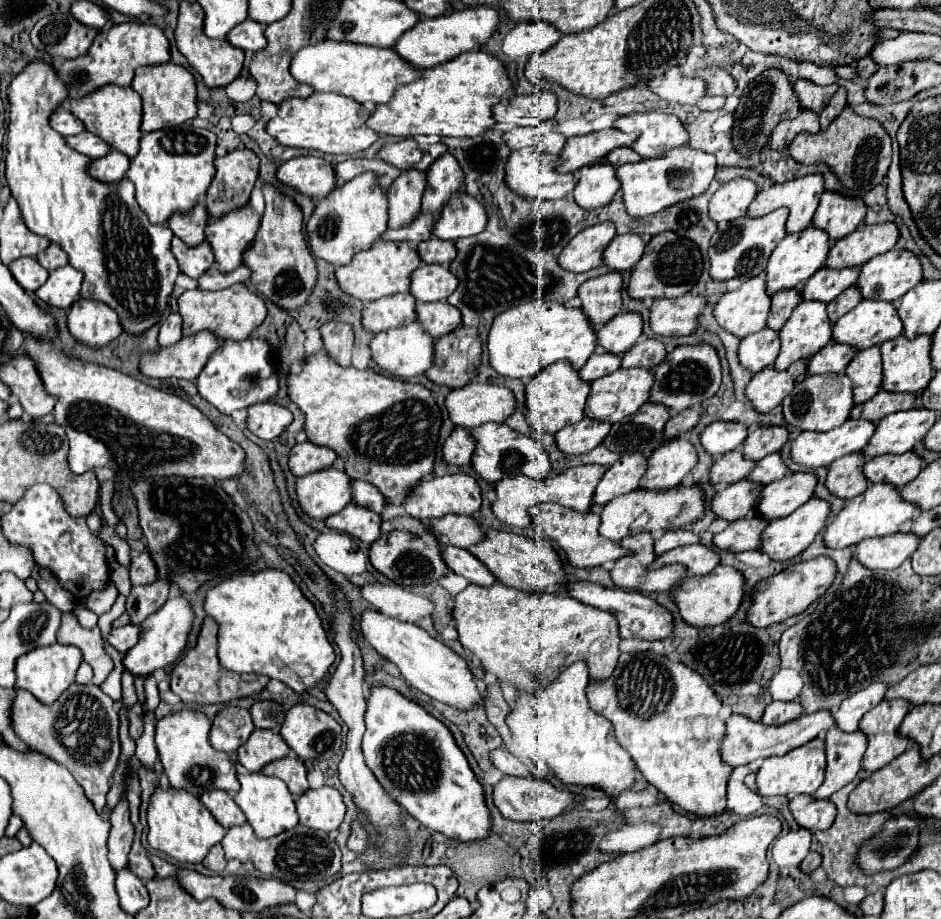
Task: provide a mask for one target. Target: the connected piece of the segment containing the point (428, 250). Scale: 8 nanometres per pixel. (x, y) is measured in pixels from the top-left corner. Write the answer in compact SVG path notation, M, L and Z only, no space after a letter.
M430 238L418 244L418 256L424 264L450 264L456 256L456 246L448 240Z

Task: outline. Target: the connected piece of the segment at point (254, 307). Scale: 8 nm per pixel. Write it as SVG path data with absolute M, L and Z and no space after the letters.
M238 284L216 292L208 292L200 288L186 290L178 298L178 312L184 318L184 326L182 326L184 336L192 336L200 330L208 330L224 342L224 340L246 340L252 334L252 330L256 330L264 322L266 304L258 294L248 290L246 284Z

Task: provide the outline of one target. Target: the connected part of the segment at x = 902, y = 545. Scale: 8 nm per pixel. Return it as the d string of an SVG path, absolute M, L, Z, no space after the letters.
M892 534L884 538L868 538L852 548L852 558L870 570L898 568L918 546L914 534Z

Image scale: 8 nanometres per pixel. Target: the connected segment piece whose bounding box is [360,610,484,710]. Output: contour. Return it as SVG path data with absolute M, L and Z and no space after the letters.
M364 610L360 618L360 630L364 640L388 662L396 664L402 678L416 690L428 694L430 698L456 706L460 710L470 710L472 706L482 704L482 688L472 678L472 672L466 666L466 660L452 652L446 644L432 638L426 630L416 624L400 622L396 618L384 616L378 610Z

